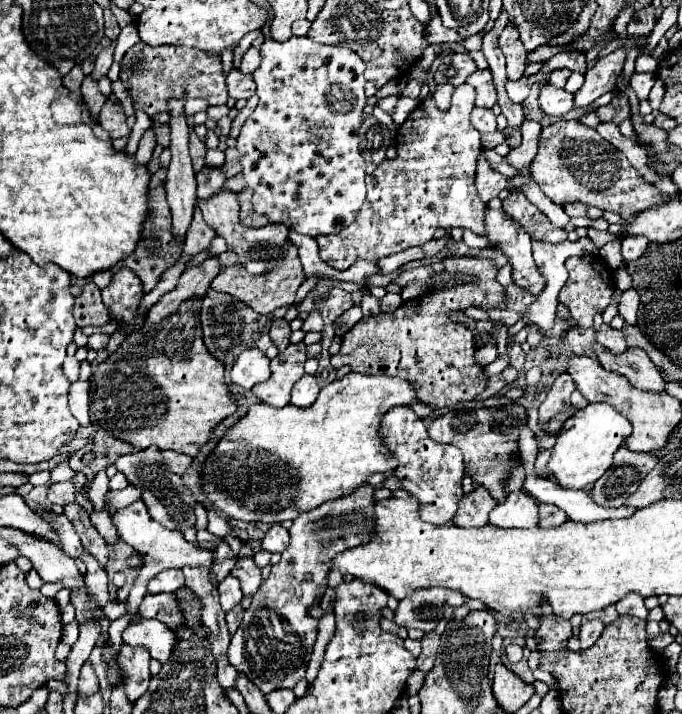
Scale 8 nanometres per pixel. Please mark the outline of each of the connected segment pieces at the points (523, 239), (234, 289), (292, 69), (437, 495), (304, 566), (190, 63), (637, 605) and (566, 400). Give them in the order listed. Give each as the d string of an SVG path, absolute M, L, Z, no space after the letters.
M486 209L486 231L486 237L496 243L494 249L502 251L510 259L516 285L532 295L538 295L546 287L546 279L534 265L530 235L512 217L508 217L504 209Z
M286 241L282 257L286 259L286 265L278 265L278 267L270 269L270 273L252 275L252 273L246 273L246 269L242 269L238 257L232 251L224 251L222 255L218 255L222 269L220 269L218 277L212 281L212 287L216 291L238 297L240 301L246 301L246 305L260 314L270 314L278 307L292 307L294 299L296 299L296 291L306 281L306 275L302 271L302 263L298 259L298 247L292 241Z
M296 35L284 43L266 37L260 47L260 57L262 63L252 73L260 101L244 123L236 145L242 155L242 175L248 187L254 191L254 211L268 215L270 223L282 223L302 235L318 237L338 233L356 219L366 199L366 173L358 149L360 115L366 105L366 65L352 49L340 45L322 45L310 37Z
M394 407L382 419L380 429L382 441L400 461L394 475L402 481L402 487L420 499L420 517L434 525L444 525L450 517L456 515L458 503L462 499L460 481L464 477L462 453L454 445L442 445L428 437L428 431L422 419L410 407Z
M362 485L362 489L356 489L352 495L326 501L294 519L290 545L282 553L280 563L272 565L270 577L252 597L252 607L246 609L228 653L230 665L246 675L262 693L294 689L304 677L318 635L318 619L312 619L308 609L318 605L328 589L330 561L336 553L370 541L370 533L374 533L374 491L372 485Z
M138 43L126 51L120 71L120 81L130 91L134 109L142 109L150 117L158 111L166 111L170 99L206 97L210 105L224 105L228 99L224 79L226 75L220 55L210 57L210 53L202 53L200 49L174 45L150 47L146 43Z
M628 595L626 599L618 601L616 609L618 609L618 615L634 615L638 619L646 619L648 615L648 609L640 595Z
M562 373L556 377L554 385L548 389L546 401L538 409L540 411L540 419L538 419L540 431L536 433L536 437L546 433L546 421L552 421L558 413L566 413L566 409L570 409L570 405L572 405L570 395L574 389L576 389L576 385L574 385L574 381L570 381L568 373Z

